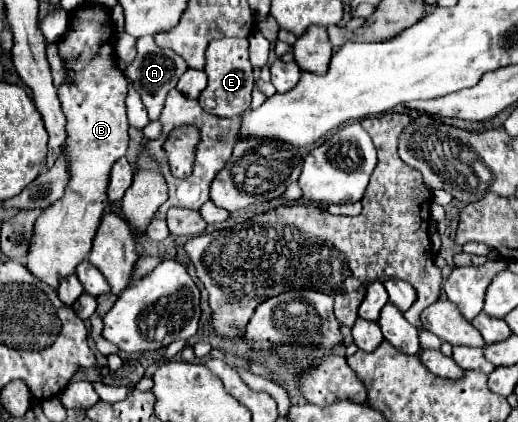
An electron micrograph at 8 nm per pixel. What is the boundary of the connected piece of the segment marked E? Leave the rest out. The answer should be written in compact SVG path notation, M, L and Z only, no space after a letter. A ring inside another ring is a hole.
M222 38L208 44L206 50L206 66L204 72L208 74L208 86L200 94L198 102L200 106L214 114L214 116L240 116L250 108L250 94L254 90L254 78L252 78L252 66L248 62L248 40L246 38ZM206 98L212 98L214 104L204 104Z

